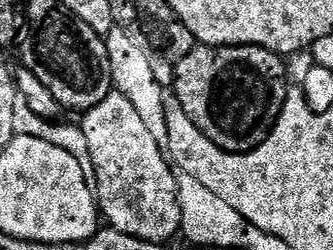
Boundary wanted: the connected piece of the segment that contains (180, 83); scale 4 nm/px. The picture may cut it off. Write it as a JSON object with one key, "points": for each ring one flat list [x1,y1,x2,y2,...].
{"points":[[198,44,176,66,172,85,172,94,184,106,184,114,197,126,217,148,226,152,251,152,266,140,280,110,286,101,288,83,283,57,276,52,263,48,236,46,235,48,217,48,211,44]]}

